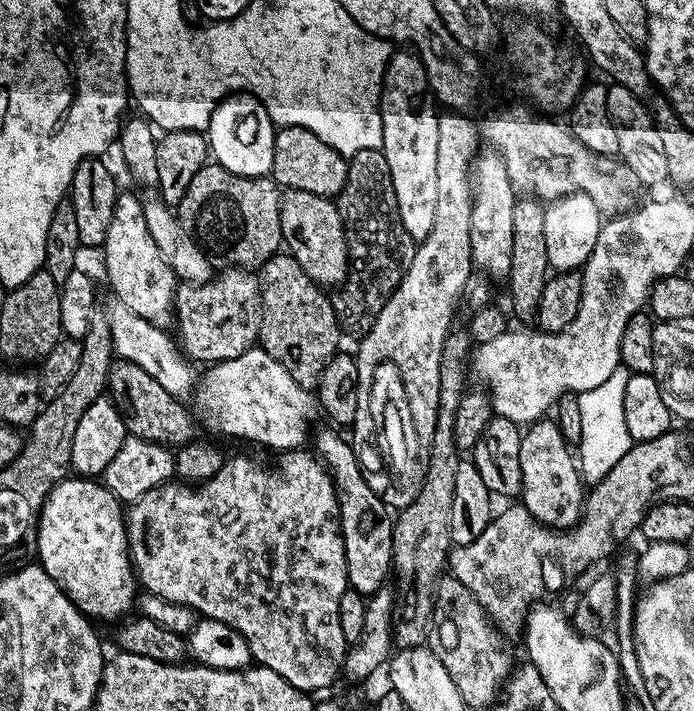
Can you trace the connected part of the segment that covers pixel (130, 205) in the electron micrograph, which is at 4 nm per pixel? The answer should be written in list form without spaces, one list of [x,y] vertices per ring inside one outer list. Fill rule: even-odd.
[[[124,191],[117,195],[114,218],[106,234],[102,255],[104,272],[108,275],[108,284],[116,295],[115,299],[134,310],[134,314],[146,318],[146,322],[167,329],[168,323],[174,320],[178,281],[166,258],[162,258],[158,246],[154,246],[154,238],[150,238],[141,197],[131,196]]]

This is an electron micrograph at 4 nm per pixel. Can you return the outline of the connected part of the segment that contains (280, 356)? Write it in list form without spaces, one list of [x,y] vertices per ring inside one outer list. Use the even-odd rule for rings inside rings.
[[[277,254],[269,258],[261,268],[258,269],[260,282],[260,334],[259,343],[264,351],[270,354],[282,366],[286,366],[286,374],[298,382],[298,386],[309,390],[315,389],[322,378],[322,370],[326,370],[326,362],[335,356],[341,347],[340,339],[342,333],[340,324],[336,321],[336,311],[332,308],[332,301],[326,295],[321,285],[315,284],[298,266],[293,256]]]

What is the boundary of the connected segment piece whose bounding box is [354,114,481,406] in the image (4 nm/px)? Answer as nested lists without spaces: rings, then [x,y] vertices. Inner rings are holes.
[[[440,116],[438,122],[438,206],[436,221],[425,240],[419,241],[414,258],[410,266],[404,271],[400,285],[396,287],[392,296],[382,306],[374,326],[359,341],[360,349],[355,349],[354,355],[358,366],[358,394],[361,405],[372,403],[372,391],[375,389],[375,380],[378,379],[380,368],[391,366],[400,376],[412,376],[412,380],[440,380],[440,359],[442,346],[453,327],[452,311],[461,299],[466,280],[474,271],[472,251],[470,250],[470,218],[472,217],[472,182],[470,169],[472,161],[478,155],[480,132],[476,124],[468,116]]]

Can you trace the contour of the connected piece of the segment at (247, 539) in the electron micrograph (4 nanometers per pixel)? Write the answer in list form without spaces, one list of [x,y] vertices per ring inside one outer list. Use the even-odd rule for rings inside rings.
[[[288,450],[277,462],[276,468],[267,468],[248,456],[236,456],[225,459],[222,470],[214,474],[214,478],[205,480],[199,487],[187,482],[169,482],[160,484],[154,490],[146,490],[127,509],[128,554],[132,557],[132,571],[136,573],[139,587],[145,593],[158,595],[168,602],[190,607],[205,620],[226,622],[238,634],[246,638],[250,646],[252,659],[261,668],[274,670],[290,686],[305,694],[320,692],[335,682],[341,675],[346,655],[346,641],[342,634],[342,622],[338,622],[338,602],[342,602],[342,594],[349,591],[346,574],[346,554],[340,533],[340,507],[336,497],[336,488],[332,485],[332,473],[311,451]]]

